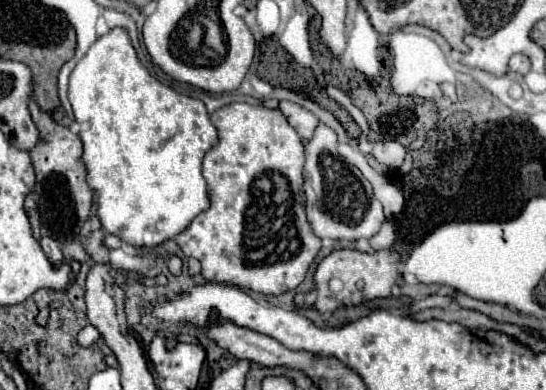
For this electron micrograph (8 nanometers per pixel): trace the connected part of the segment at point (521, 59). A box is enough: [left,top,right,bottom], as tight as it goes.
[510,54,530,74]

